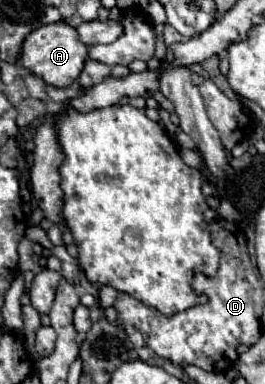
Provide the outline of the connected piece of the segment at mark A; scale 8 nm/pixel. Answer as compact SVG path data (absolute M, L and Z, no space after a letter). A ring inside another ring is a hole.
M54 22L54 24L40 26L38 30L26 36L20 48L20 66L30 70L34 76L42 78L48 86L66 88L80 76L82 66L86 62L86 54L88 54L88 46L78 40L76 28L64 22Z

